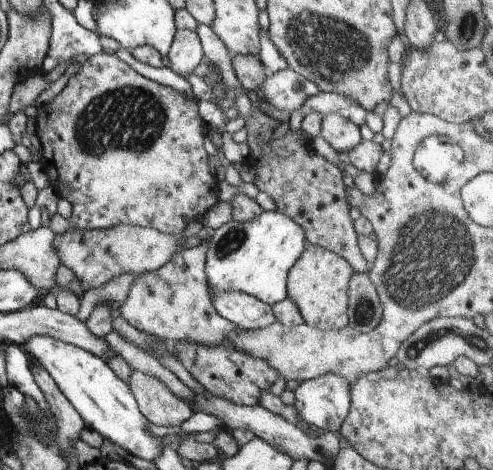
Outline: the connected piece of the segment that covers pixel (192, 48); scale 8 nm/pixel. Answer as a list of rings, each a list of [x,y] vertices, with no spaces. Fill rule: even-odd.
[[[176,30],[164,60],[166,67],[185,78],[202,61],[203,51],[196,31]]]

